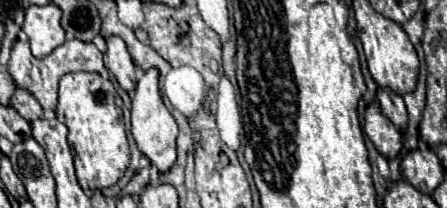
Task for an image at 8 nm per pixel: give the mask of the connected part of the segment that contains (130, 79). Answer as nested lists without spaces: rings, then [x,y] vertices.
[[[110,37],[110,39],[106,39],[106,43],[108,43],[108,51],[104,55],[106,67],[114,73],[116,81],[120,83],[120,87],[124,91],[128,91],[128,93],[134,91],[134,87],[136,87],[136,67],[130,59],[130,53],[126,51],[126,45],[118,37]]]

